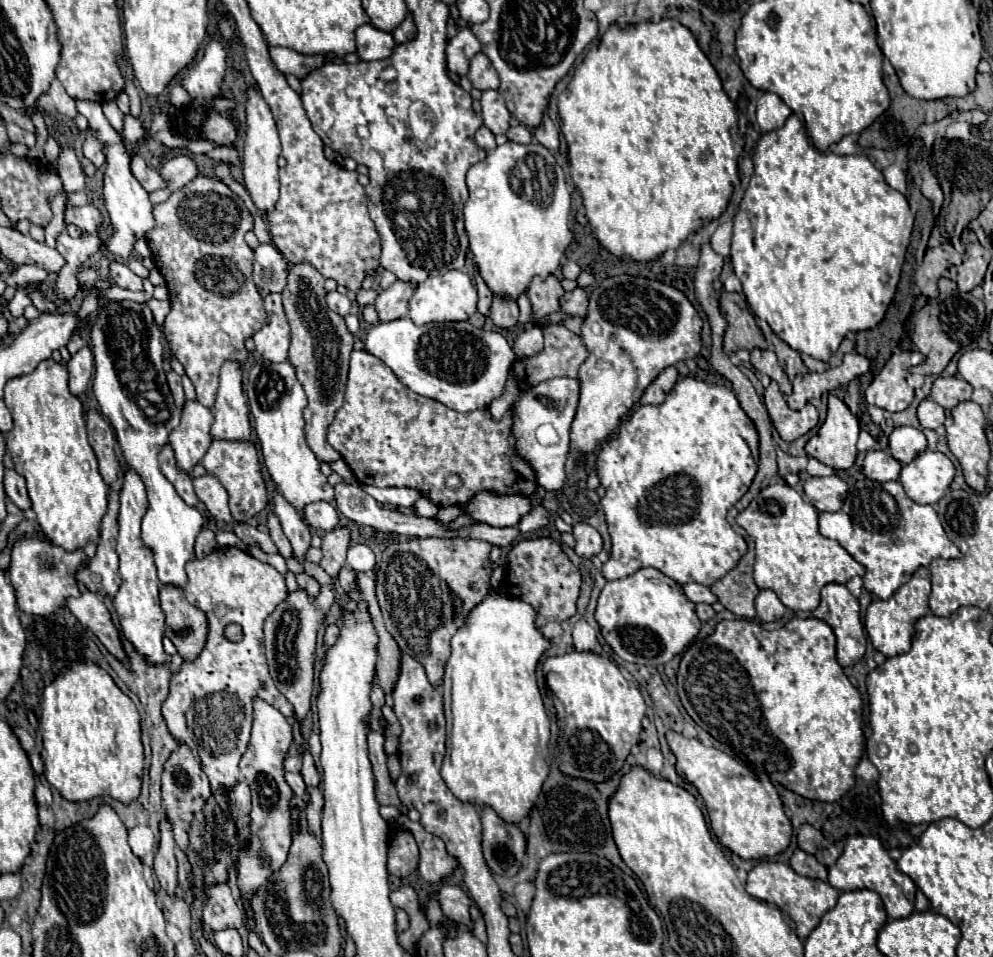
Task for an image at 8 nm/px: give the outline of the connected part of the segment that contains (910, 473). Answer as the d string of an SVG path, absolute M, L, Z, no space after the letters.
M924 451L900 471L900 483L920 505L938 503L954 479L954 463L938 451Z

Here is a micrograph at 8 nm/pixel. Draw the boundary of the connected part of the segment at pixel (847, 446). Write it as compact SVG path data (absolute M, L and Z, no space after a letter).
M830 395L828 397L828 417L824 425L820 427L820 431L806 443L806 453L832 469L850 469L858 453L856 443L859 433L859 419L850 413L844 401L840 401L836 395Z

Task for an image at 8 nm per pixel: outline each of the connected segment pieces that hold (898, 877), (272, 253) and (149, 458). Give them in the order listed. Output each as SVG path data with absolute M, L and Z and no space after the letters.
M850 835L846 841L846 847L838 861L828 867L828 883L838 889L838 891L852 891L852 889L870 889L876 891L884 905L886 913L892 919L908 917L908 913L914 911L914 893L916 885L914 881L898 871L896 863L890 859L888 851L882 847L882 843L876 837L866 837L866 835Z
M258 245L254 249L254 283L262 293L282 293L288 277L288 265L274 245Z
M106 301L100 305L100 315L92 319L90 325L90 347L94 353L94 381L92 381L92 393L100 405L100 411L104 417L110 419L116 441L120 445L122 457L130 469L134 469L142 483L146 485L150 507L142 521L142 541L152 551L154 563L158 567L158 579L162 585L186 585L186 571L184 565L194 557L194 539L202 531L202 515L196 507L188 507L182 497L176 493L174 485L160 473L158 469L158 453L168 443L168 435L174 429L174 425L180 423L180 409L174 405L174 399L170 395L170 389L166 385L166 373L162 369L162 333L160 327L154 321L152 311L144 303L134 301Z

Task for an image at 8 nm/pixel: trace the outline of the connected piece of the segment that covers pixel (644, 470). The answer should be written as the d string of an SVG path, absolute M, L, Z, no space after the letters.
M684 377L684 379L678 379L678 383L672 387L672 391L668 393L668 397L666 397L664 403L636 407L632 411L632 415L624 423L620 423L616 437L612 437L606 443L602 443L602 449L600 449L598 461L596 461L596 471L598 471L600 485L606 489L606 495L602 497L600 507L602 507L602 513L604 513L608 531L610 531L610 537L612 537L610 559L602 565L604 579L612 581L612 579L628 577L628 575L636 573L642 567L654 567L660 573L664 573L666 577L670 577L676 583L680 583L680 585L684 585L688 581L694 581L694 583L700 583L700 585L710 587L712 583L716 583L718 579L722 579L728 571L732 571L736 567L736 563L746 553L746 541L728 525L726 513L748 491L748 487L750 487L750 483L752 483L752 479L756 475L756 467L758 467L748 441L758 441L756 439L756 427L754 427L752 419L740 407L734 391L728 389L728 387L724 387L724 385L714 385L714 383L704 383L704 381L696 381L696 379Z

